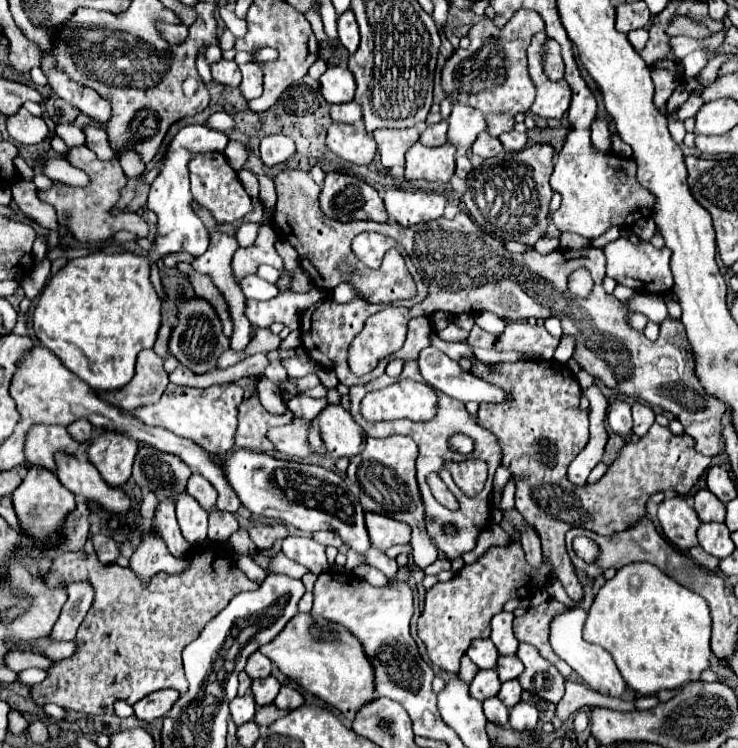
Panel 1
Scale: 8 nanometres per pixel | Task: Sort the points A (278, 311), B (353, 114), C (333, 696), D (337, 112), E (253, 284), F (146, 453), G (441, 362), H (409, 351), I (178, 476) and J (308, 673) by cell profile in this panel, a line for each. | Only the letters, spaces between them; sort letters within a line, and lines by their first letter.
A
B D
C J
E
F I
G
H

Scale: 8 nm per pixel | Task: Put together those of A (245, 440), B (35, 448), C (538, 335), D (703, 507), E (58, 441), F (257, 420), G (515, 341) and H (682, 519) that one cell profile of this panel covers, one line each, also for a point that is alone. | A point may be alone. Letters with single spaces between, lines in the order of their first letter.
A F
B E
C G
D
H

